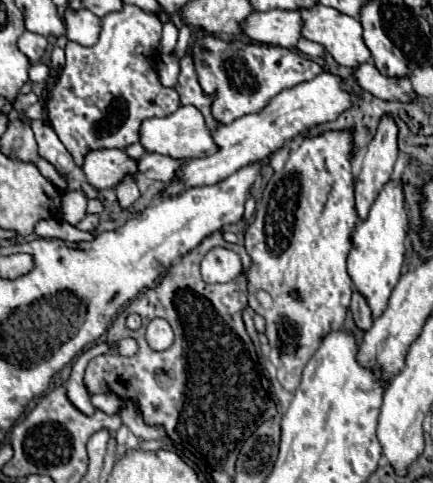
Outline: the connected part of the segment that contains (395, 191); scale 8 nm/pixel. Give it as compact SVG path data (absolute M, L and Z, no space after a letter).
M390 179L380 191L378 199L372 203L366 219L358 219L352 233L352 249L348 255L348 273L354 281L354 287L368 299L374 317L380 317L388 305L390 293L398 283L402 263L404 263L404 241L406 241L408 213L406 199L400 179Z

